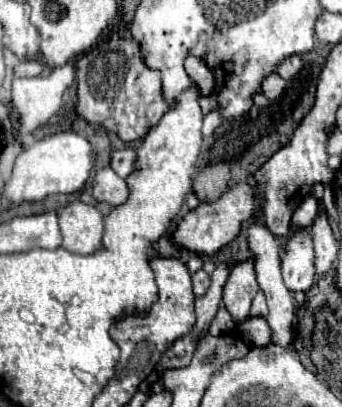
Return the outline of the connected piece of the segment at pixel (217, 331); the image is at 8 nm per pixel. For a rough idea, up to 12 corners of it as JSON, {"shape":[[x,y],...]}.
{"shape":[[220,304],[208,332],[219,336],[236,326],[223,304]]}

